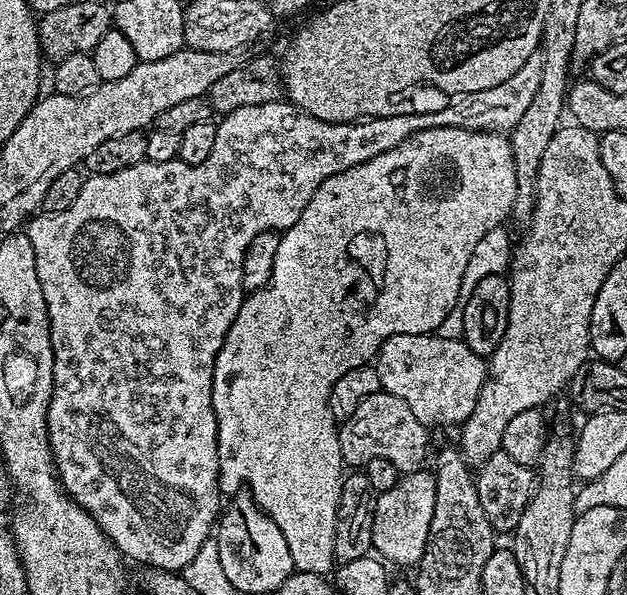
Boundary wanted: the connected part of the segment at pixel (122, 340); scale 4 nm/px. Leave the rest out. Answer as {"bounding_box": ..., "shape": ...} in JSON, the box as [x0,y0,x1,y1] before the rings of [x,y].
{"bounding_box":[24,54,542,572],"shape":[[[535,54],[526,60],[522,68],[506,82],[492,89],[459,95],[451,101],[453,104],[444,106],[440,110],[418,114],[417,112],[397,114],[387,118],[368,118],[356,122],[316,120],[303,110],[282,100],[268,104],[248,104],[244,108],[236,108],[236,112],[225,115],[217,123],[216,144],[208,160],[204,160],[204,164],[189,166],[177,160],[144,161],[132,168],[124,168],[120,172],[90,174],[83,181],[80,196],[76,196],[72,208],[55,214],[38,212],[29,219],[24,233],[32,240],[32,252],[36,256],[36,276],[40,276],[40,288],[44,292],[54,357],[54,387],[46,417],[54,468],[58,472],[58,481],[62,483],[63,490],[76,504],[86,509],[92,520],[96,520],[98,527],[110,537],[117,553],[125,556],[131,563],[132,561],[151,562],[149,565],[153,569],[181,572],[188,564],[188,560],[192,560],[192,556],[200,552],[200,544],[204,544],[204,540],[208,540],[215,529],[220,517],[220,502],[218,506],[220,487],[218,485],[218,429],[216,412],[212,408],[212,372],[216,364],[216,356],[224,344],[224,336],[228,336],[228,328],[232,328],[232,320],[236,320],[236,312],[240,312],[242,307],[244,297],[242,269],[244,252],[248,252],[248,244],[252,244],[252,240],[256,240],[256,236],[260,236],[260,232],[265,230],[281,232],[292,228],[292,224],[300,220],[300,212],[308,208],[308,200],[312,200],[312,192],[316,192],[316,188],[320,188],[320,184],[328,180],[328,176],[336,176],[356,164],[364,164],[372,160],[372,156],[380,156],[380,152],[388,152],[388,148],[396,148],[396,144],[400,144],[408,136],[424,128],[460,127],[465,130],[491,132],[513,130],[536,96],[540,86],[541,71],[542,59]]]}

